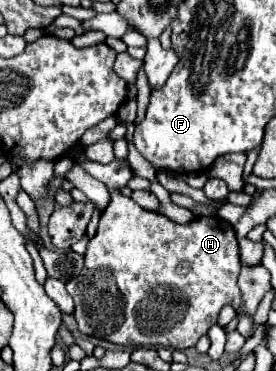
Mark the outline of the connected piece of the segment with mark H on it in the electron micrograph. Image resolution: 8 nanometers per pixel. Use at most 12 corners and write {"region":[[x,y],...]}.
{"region":[[126,159],[74,161],[112,195],[65,284],[78,331],[188,349],[232,303],[240,249],[118,191]]}

